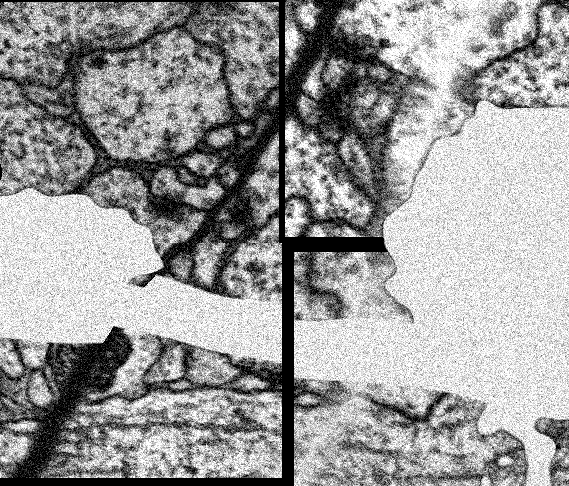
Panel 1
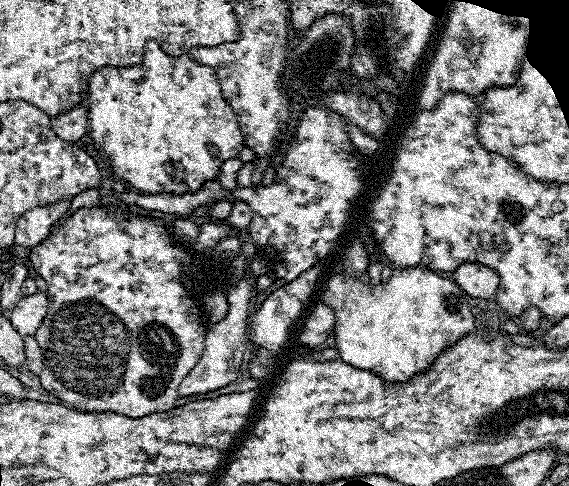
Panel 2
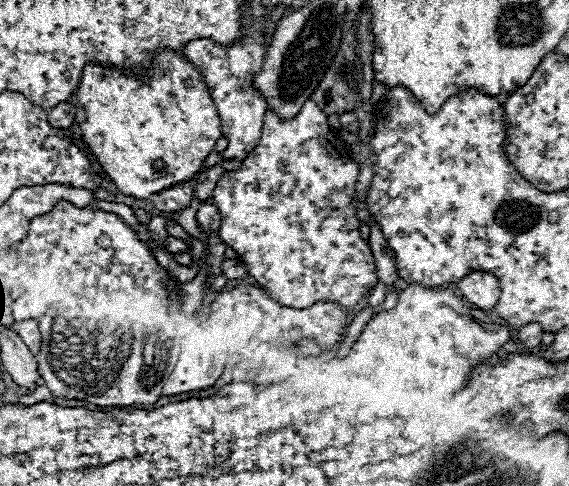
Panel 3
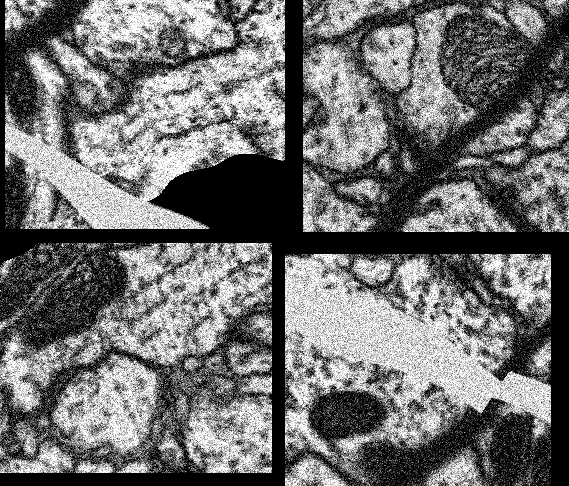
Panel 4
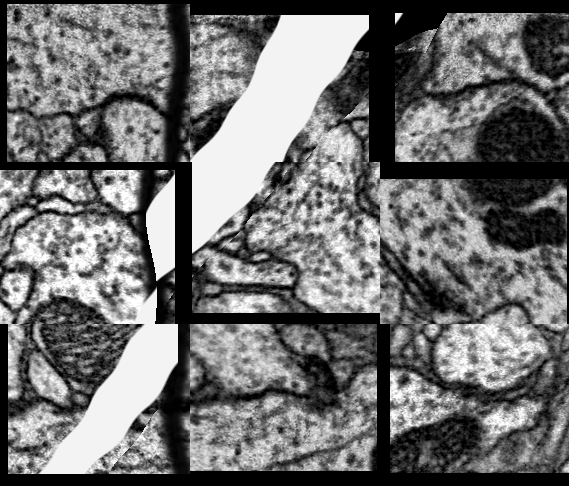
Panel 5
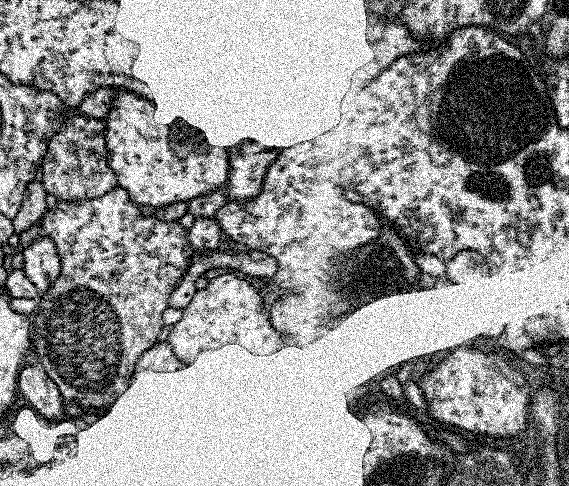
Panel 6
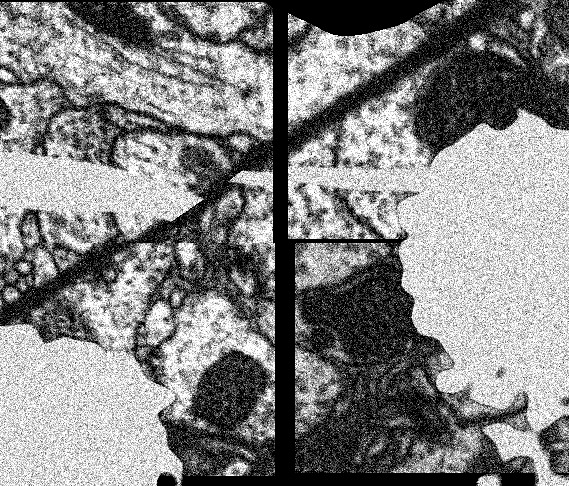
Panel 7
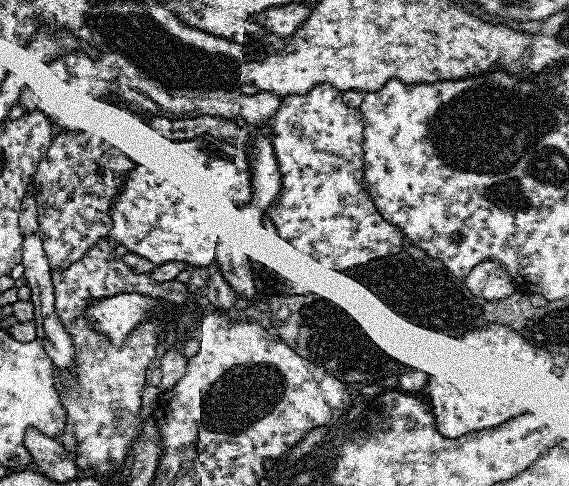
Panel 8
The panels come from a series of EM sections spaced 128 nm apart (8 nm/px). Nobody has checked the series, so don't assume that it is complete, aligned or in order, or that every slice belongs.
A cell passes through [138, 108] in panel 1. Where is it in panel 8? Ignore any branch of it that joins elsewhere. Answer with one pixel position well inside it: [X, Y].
[179, 214]

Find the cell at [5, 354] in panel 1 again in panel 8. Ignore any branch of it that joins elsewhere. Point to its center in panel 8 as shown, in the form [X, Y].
[50, 456]

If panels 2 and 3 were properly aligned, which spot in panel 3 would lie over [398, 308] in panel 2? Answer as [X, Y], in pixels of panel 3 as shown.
[404, 311]

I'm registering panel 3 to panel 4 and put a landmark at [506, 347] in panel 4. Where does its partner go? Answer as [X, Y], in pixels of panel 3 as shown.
[368, 183]

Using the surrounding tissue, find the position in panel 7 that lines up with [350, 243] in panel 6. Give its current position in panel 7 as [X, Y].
[359, 264]

